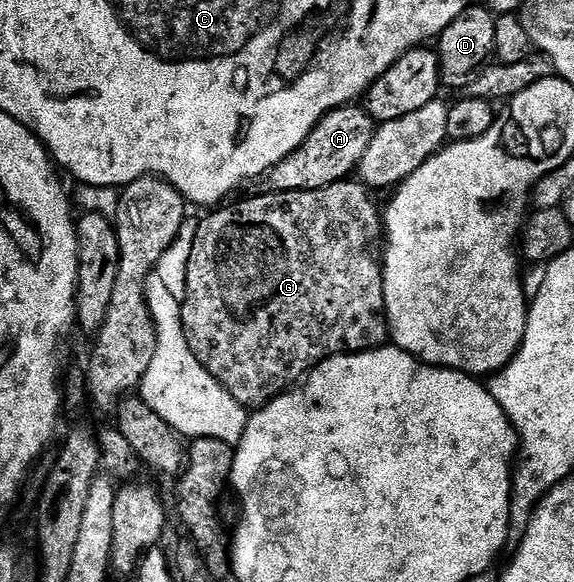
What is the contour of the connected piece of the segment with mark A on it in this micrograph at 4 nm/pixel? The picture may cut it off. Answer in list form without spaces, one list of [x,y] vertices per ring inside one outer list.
[[[348,104],[331,110],[293,153],[267,171],[266,189],[271,192],[305,192],[350,179],[358,171],[359,161],[365,156],[365,148],[369,148],[376,129],[375,119],[362,105]]]

